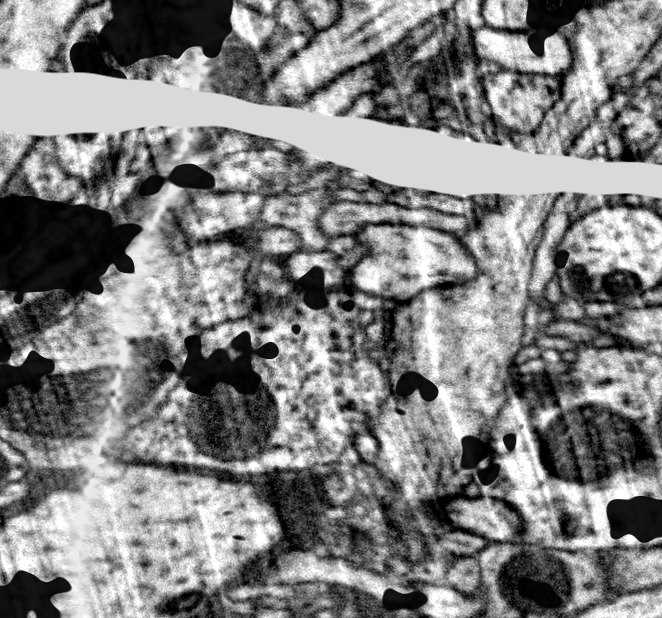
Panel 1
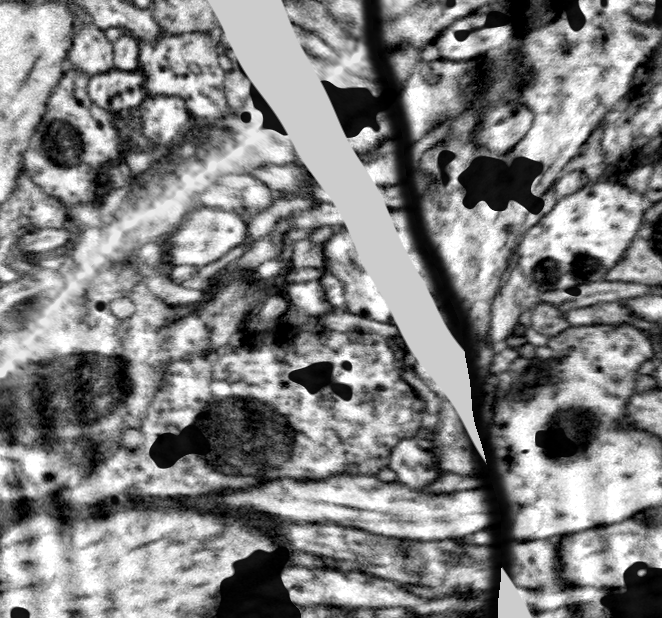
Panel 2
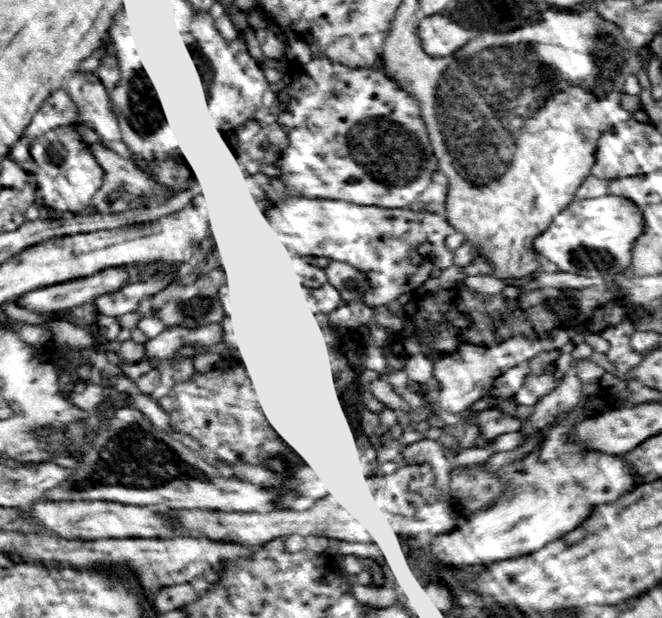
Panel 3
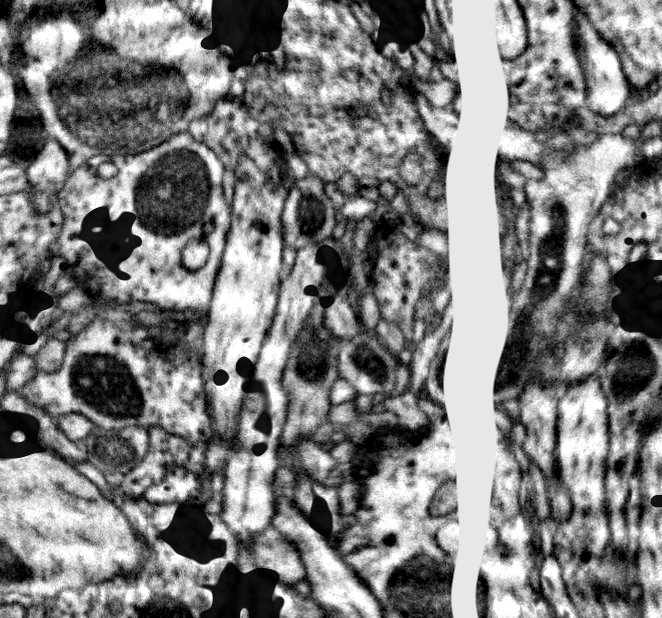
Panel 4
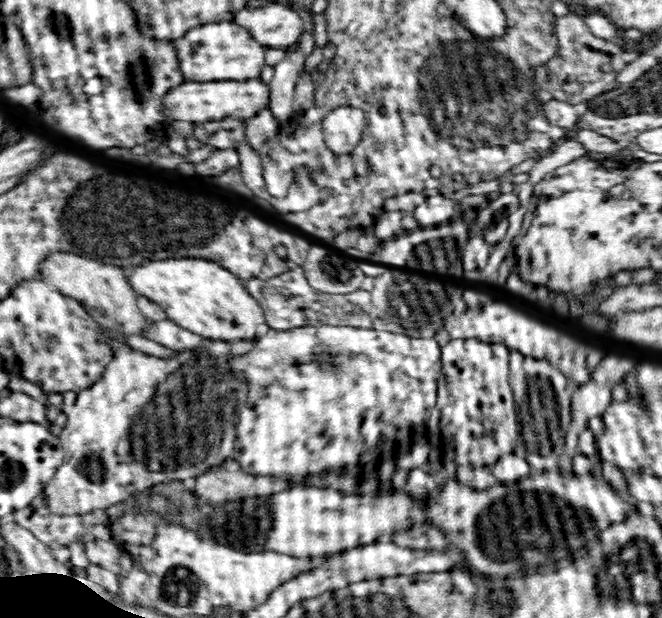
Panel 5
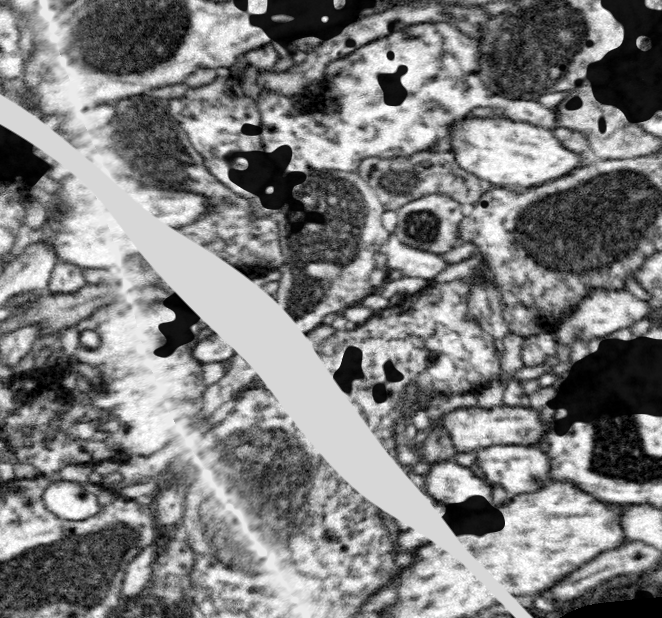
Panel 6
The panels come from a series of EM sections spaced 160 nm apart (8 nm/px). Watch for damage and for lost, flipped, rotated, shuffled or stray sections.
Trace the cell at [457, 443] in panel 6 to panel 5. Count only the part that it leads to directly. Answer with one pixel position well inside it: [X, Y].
[197, 101]

